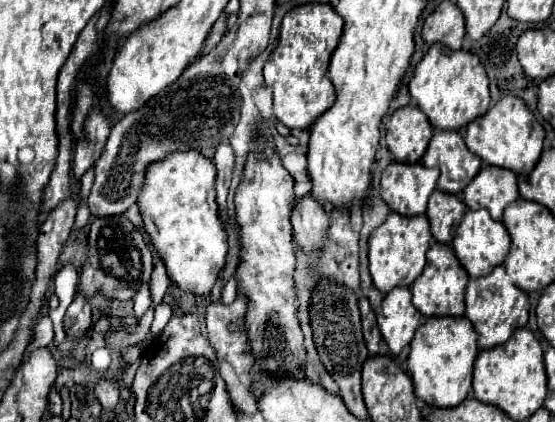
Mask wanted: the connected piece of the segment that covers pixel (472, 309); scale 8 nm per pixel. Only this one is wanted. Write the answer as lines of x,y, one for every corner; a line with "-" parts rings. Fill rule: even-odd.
505,266
493,268
493,272
489,272
487,276
471,278
467,284
465,306
465,316
475,326
481,348
493,348
497,344
503,344
513,334
513,330
525,326
529,318
529,298
509,280

